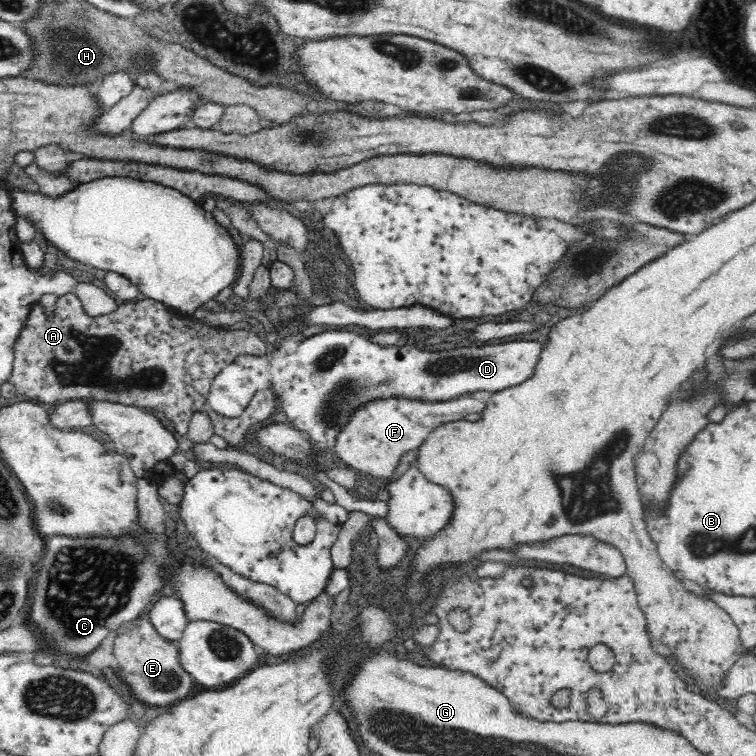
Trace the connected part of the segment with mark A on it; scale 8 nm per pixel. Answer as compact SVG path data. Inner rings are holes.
M70 293L57 297L52 310L46 310L38 302L30 307L24 326L13 344L13 367L6 381L16 386L20 394L50 404L95 399L126 406L154 408L162 412L182 436L187 434L191 414L205 411L211 418L215 434L224 437L231 446L244 446L249 442L253 426L272 418L277 411L274 393L270 389L258 391L240 416L225 418L211 408L207 400L208 392L213 380L230 358L246 353L265 355L269 350L269 344L258 331L218 329L191 317L181 316L162 303L150 299L123 303L112 314L106 311L104 314L92 315L86 312L79 298Z

